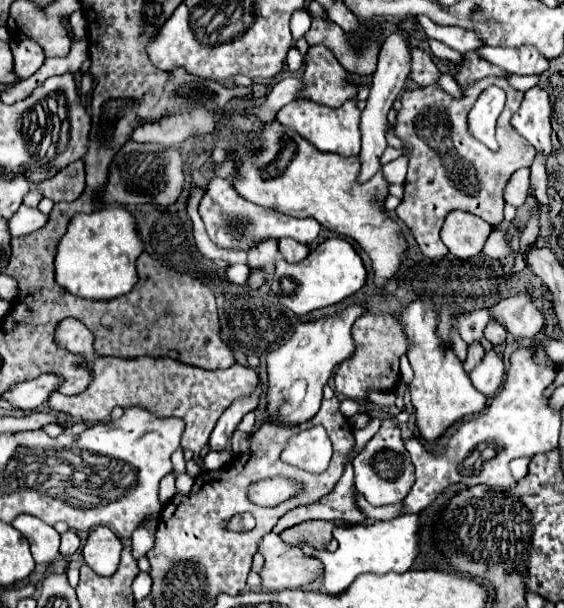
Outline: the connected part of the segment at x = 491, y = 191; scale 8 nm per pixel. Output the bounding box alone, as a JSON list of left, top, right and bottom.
[395,76,535,260]

